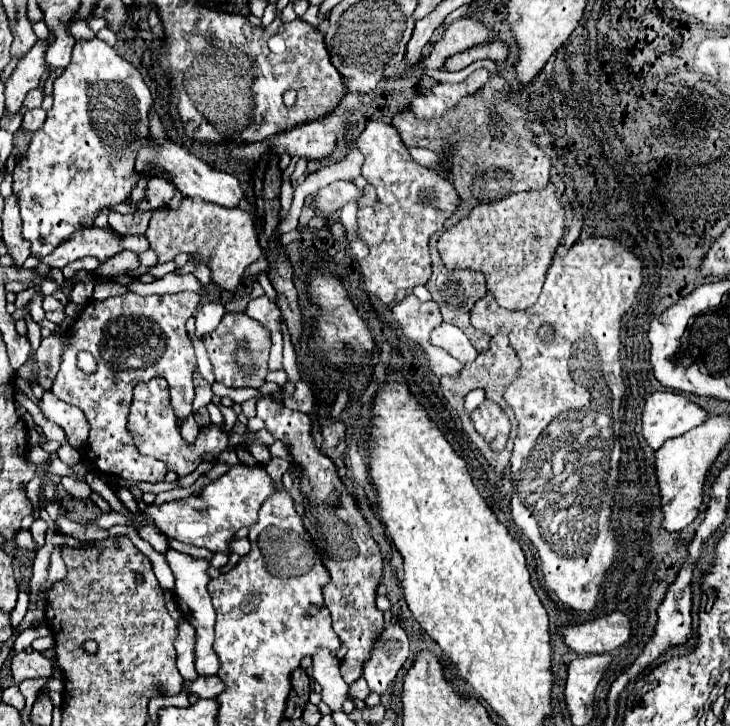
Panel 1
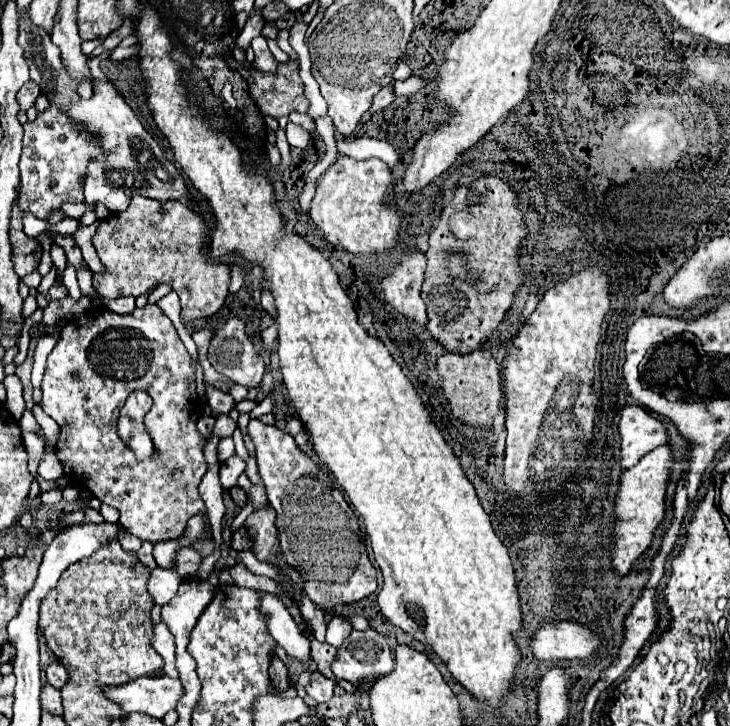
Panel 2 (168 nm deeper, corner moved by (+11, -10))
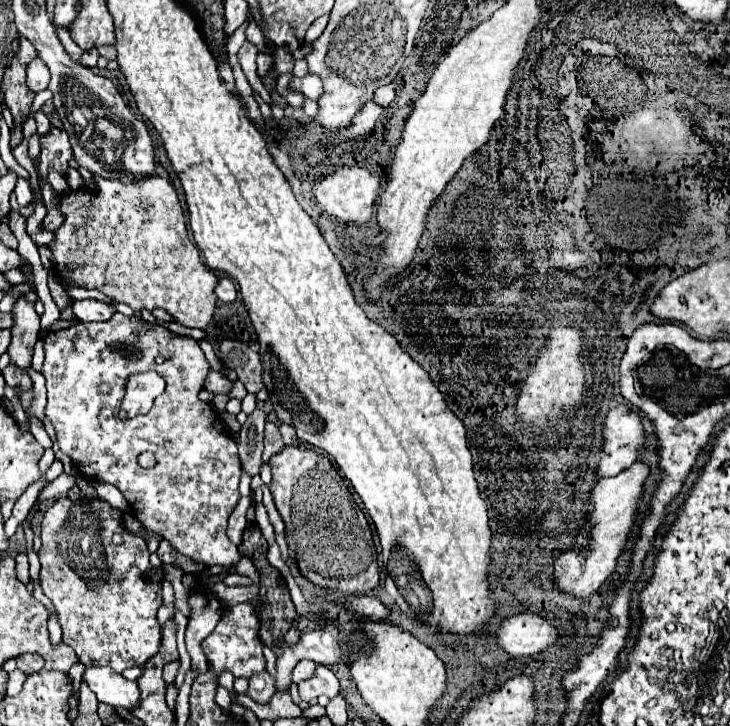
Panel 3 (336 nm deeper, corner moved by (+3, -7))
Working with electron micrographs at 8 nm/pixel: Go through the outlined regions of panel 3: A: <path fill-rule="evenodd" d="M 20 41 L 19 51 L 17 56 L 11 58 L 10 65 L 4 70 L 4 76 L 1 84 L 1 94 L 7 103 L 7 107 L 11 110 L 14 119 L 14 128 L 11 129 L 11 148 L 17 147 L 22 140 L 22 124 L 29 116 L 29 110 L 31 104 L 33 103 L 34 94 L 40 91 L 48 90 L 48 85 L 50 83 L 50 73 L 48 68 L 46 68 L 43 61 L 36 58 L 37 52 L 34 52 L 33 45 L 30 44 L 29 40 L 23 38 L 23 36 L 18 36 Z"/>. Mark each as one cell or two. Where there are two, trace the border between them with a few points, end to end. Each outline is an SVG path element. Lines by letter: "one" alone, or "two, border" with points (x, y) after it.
A: two, border (36, 58), (33, 58), (25, 68), (25, 83), (33, 94)

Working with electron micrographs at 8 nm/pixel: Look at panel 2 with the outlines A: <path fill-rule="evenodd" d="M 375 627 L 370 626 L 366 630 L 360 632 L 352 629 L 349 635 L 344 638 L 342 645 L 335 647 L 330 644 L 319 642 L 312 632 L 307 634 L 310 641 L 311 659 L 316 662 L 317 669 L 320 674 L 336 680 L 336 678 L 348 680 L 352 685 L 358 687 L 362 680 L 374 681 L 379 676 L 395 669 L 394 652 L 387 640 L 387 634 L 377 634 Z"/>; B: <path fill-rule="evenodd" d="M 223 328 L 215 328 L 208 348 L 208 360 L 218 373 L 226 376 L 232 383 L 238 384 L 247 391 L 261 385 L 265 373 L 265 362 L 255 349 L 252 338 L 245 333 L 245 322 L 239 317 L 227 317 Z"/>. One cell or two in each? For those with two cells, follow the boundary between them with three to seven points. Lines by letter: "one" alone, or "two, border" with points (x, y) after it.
A: two, border (336, 647), (336, 654), (330, 662), (330, 669), (336, 677)
B: one

